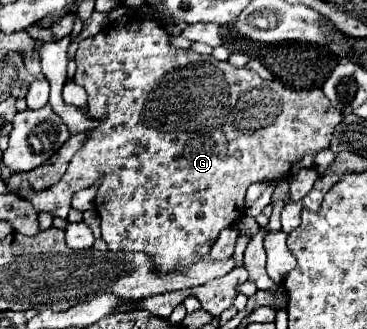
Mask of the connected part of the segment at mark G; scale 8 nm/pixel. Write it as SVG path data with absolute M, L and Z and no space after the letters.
M135 19L135 21L129 21L127 25L105 27L97 35L87 37L79 43L77 53L75 53L75 61L77 61L77 73L75 73L73 81L77 85L85 87L85 91L89 95L89 101L87 101L89 115L93 119L101 119L101 125L97 125L95 129L89 131L87 143L73 155L65 175L55 185L51 185L49 189L43 189L43 191L35 191L27 181L23 181L17 195L27 199L35 207L35 211L47 211L55 217L66 219L71 209L71 197L74 193L93 186L99 177L103 177L103 181L99 185L99 191L97 191L97 197L95 197L95 209L101 217L103 241L107 243L109 251L123 251L123 253L143 251L145 255L151 257L153 271L161 273L161 275L189 271L189 267L193 263L197 263L203 255L209 253L209 249L211 249L213 241L217 239L219 231L225 229L225 227L235 225L243 217L243 213L245 213L245 191L251 183L259 183L259 181L273 183L277 179L283 179L285 175L295 175L303 167L313 167L315 155L319 151L329 149L333 129L343 119L341 111L337 107L331 107L329 99L323 95L321 89L295 91L295 89L283 87L275 79L265 81L257 73L249 71L247 67L233 67L231 63L217 61L211 55L199 55L199 53L193 53L189 49L171 47L171 45L167 45L167 31L155 21Z

